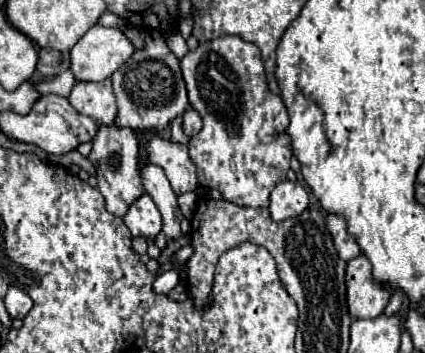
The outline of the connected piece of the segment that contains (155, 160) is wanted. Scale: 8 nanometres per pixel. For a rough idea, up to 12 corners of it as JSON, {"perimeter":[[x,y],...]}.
{"perimeter":[[159,133],[147,139],[149,163],[159,165],[177,195],[199,185],[185,143]]}

